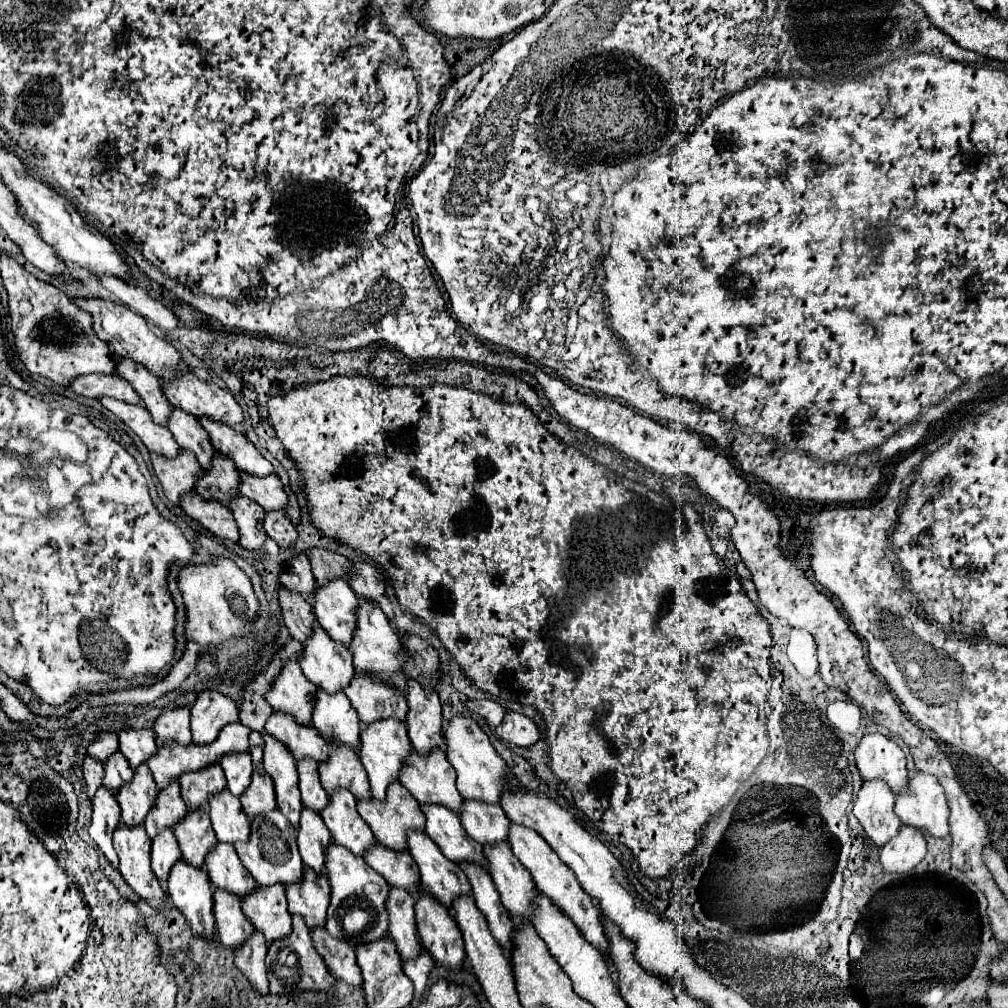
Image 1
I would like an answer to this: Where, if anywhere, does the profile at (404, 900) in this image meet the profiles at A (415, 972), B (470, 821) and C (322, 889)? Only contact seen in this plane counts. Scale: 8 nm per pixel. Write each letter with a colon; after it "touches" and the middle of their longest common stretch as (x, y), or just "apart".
A: touches (413, 959)
B: apart
C: apart

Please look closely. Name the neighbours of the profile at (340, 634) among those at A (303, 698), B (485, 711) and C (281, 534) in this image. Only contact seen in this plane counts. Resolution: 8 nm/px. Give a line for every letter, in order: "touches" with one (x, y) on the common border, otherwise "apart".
A: apart
B: apart
C: apart

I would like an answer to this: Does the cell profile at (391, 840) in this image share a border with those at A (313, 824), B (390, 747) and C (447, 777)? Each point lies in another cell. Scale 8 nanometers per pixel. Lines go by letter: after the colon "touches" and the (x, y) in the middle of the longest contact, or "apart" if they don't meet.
A: apart
B: touches (386, 792)
C: touches (409, 792)

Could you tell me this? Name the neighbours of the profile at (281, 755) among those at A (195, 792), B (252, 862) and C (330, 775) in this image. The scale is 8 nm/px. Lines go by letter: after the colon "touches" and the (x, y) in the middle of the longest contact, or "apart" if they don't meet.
A: apart
B: touches (286, 818)
C: apart

